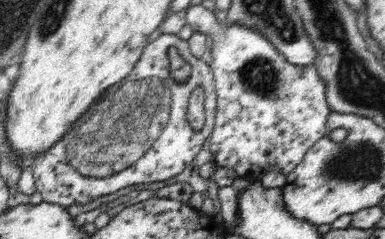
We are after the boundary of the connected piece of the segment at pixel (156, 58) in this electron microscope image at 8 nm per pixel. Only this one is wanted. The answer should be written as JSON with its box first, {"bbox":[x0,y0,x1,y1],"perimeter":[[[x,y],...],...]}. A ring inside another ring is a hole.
{"bbox":[32,33,217,208],"perimeter":[[[161,33],[158,38],[145,44],[138,62],[136,62],[134,68],[126,78],[122,78],[122,80],[117,82],[116,85],[112,85],[109,89],[106,89],[102,96],[100,96],[95,104],[88,110],[88,113],[82,115],[76,122],[74,122],[72,128],[68,130],[68,133],[64,138],[62,138],[62,140],[60,140],[60,142],[54,144],[52,149],[48,150],[48,153],[36,157],[32,170],[37,192],[42,195],[42,201],[44,203],[68,208],[73,205],[83,206],[90,204],[96,201],[99,197],[114,194],[118,190],[126,188],[126,186],[132,186],[132,184],[140,184],[140,186],[144,184],[152,187],[155,182],[162,182],[175,177],[178,173],[182,173],[188,164],[192,164],[192,160],[194,160],[196,154],[200,152],[202,143],[208,141],[208,137],[210,136],[214,126],[215,110],[217,107],[216,103],[214,79],[208,63],[204,63],[202,58],[198,59],[190,53],[187,40],[179,38],[175,34]],[[168,48],[176,48],[178,54],[182,57],[182,60],[185,60],[185,62],[190,64],[192,67],[191,75],[187,82],[178,84],[170,77],[170,72],[168,71],[168,69],[170,69],[170,60],[166,55],[166,50],[168,50]]]}

